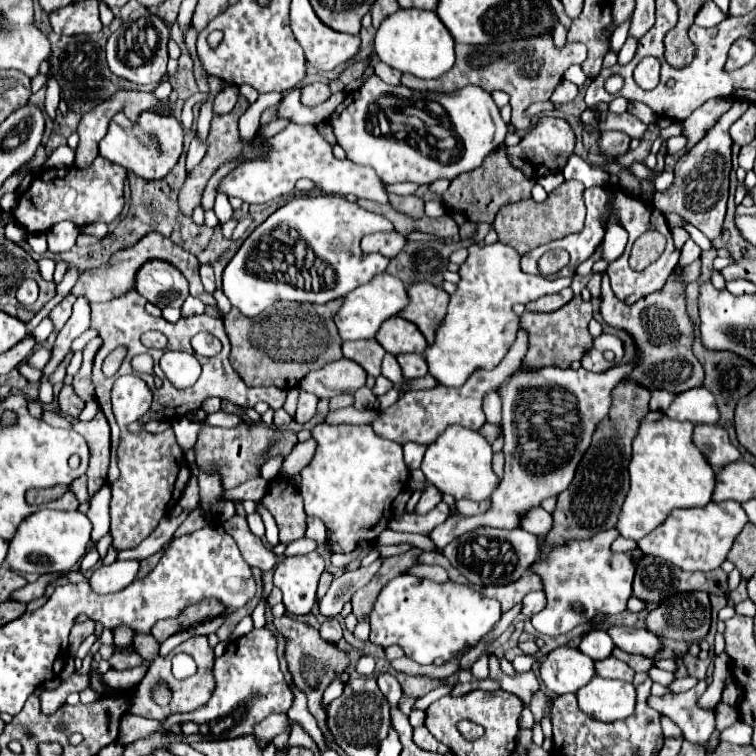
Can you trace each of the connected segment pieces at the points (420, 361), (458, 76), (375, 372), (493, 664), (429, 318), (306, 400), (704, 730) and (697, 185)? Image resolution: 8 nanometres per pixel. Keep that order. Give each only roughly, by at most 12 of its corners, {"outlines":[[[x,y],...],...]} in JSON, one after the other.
{"outlines":[[[419,353],[397,355],[407,391],[409,379],[427,375],[425,359]],[[553,35],[501,45],[455,45],[437,79],[401,75],[415,91],[465,85],[505,91],[515,131],[529,105],[549,101],[587,49]],[[375,339],[343,341],[343,357],[373,377],[385,349]],[[489,655],[489,675],[529,707],[539,681],[531,671],[507,677]],[[425,281],[407,287],[399,317],[427,343],[445,317],[449,295]],[[299,389],[295,423],[303,425],[315,415],[315,395]],[[707,683],[679,695],[649,695],[649,707],[673,719],[689,743],[703,747],[715,711],[697,707]],[[737,99],[675,163],[655,193],[707,239],[721,235],[729,195],[729,127],[749,107]]]}

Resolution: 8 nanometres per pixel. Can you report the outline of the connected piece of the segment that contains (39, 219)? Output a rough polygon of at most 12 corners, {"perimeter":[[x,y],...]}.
{"perimeter":[[41,171],[13,211],[27,233],[111,223],[127,171]]}

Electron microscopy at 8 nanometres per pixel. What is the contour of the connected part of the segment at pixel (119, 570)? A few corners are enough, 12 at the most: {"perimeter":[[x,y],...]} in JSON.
{"perimeter":[[139,561],[95,569],[95,593],[117,593],[133,583]]}

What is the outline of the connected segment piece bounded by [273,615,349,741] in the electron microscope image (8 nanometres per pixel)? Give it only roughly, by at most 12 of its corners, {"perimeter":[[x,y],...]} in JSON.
{"perimeter":[[289,615],[273,617],[285,637],[293,683],[327,731],[325,689],[349,667],[349,655],[317,629]]}

